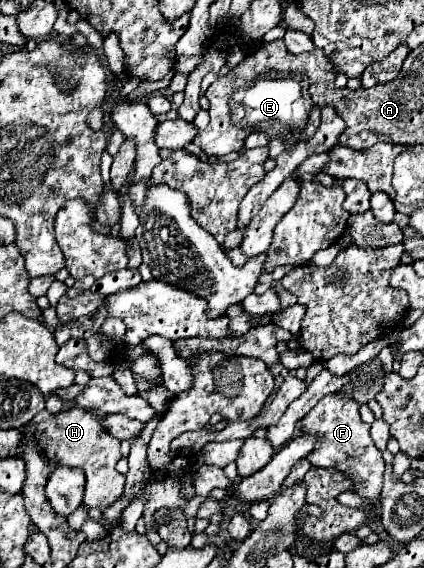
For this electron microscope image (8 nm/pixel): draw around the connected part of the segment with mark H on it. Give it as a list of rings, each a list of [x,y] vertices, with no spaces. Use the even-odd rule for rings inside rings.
[[[72,408],[56,416],[52,416],[48,410],[42,410],[34,416],[34,422],[38,426],[38,444],[42,446],[46,458],[52,460],[52,466],[72,466],[86,472],[88,490],[84,494],[84,506],[96,506],[104,510],[122,496],[124,476],[118,474],[114,468],[116,462],[122,458],[120,440],[110,436],[110,432],[106,432],[88,410]]]

